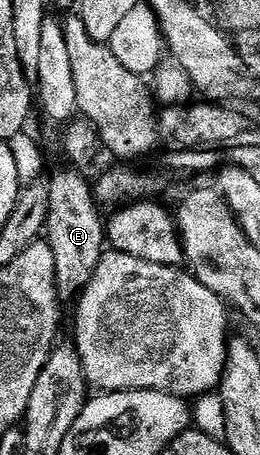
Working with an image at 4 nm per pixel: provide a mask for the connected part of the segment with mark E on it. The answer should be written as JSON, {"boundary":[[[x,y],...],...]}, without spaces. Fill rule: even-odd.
{"boundary":[[[77,169],[61,171],[53,180],[48,180],[49,189],[49,212],[43,232],[47,240],[51,253],[55,253],[55,285],[57,286],[57,298],[62,301],[76,300],[84,291],[85,286],[91,281],[95,269],[99,265],[101,256],[107,250],[107,223],[101,214],[102,208],[97,202],[95,187],[81,176],[82,172]]]}

